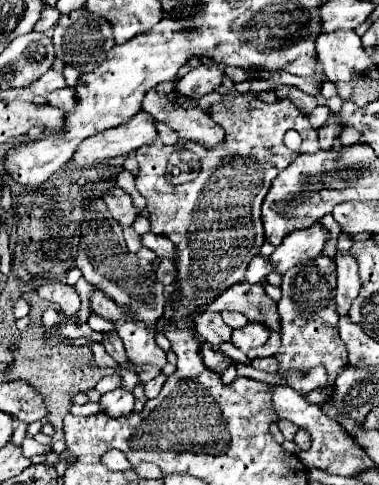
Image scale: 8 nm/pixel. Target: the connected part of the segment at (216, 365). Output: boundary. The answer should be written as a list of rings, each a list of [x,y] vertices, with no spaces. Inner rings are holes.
[[[204,344],[204,346],[202,346],[202,350],[200,350],[198,354],[202,356],[202,360],[204,360],[206,368],[214,370],[216,374],[222,374],[222,372],[230,366],[230,360],[228,360],[228,358],[224,358],[224,356],[222,356],[218,350],[214,350],[210,344]]]

